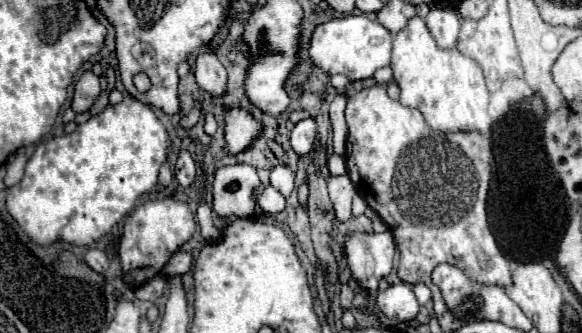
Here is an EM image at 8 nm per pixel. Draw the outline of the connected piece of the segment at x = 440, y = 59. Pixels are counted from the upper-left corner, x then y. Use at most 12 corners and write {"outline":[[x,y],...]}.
{"outline":[[420,16],[394,36],[400,102],[432,130],[490,132],[480,66]]}

